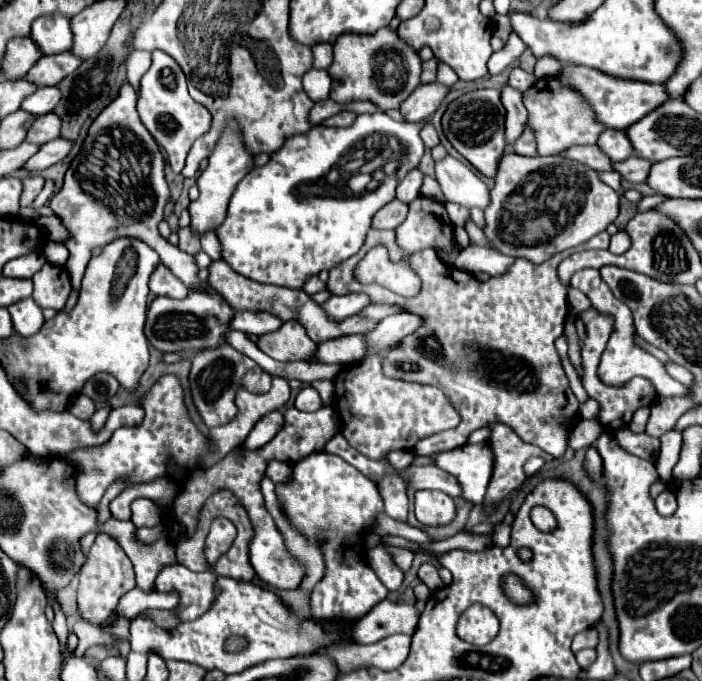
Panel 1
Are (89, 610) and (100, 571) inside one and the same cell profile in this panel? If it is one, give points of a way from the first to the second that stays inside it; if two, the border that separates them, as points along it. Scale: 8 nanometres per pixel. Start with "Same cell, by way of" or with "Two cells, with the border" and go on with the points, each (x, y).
Same cell, by way of (100, 583)

